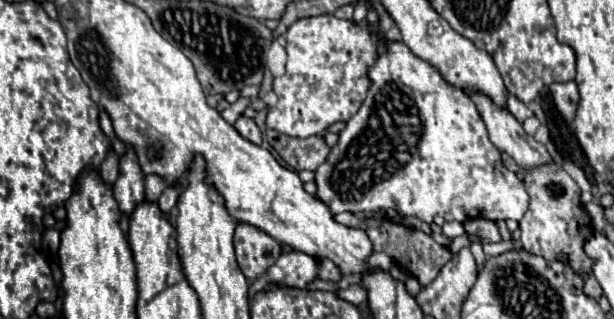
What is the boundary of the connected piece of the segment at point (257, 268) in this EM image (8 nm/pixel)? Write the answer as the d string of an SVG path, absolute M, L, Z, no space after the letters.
M240 223L236 227L234 247L238 265L246 279L260 277L268 271L268 267L276 263L276 257L280 257L280 243L264 231L246 223Z

